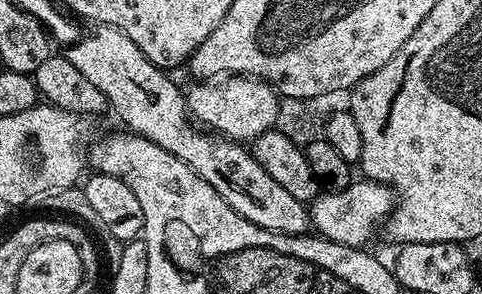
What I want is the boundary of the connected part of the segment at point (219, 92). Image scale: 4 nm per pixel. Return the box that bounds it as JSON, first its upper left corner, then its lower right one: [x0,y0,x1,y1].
[186,76,282,144]

